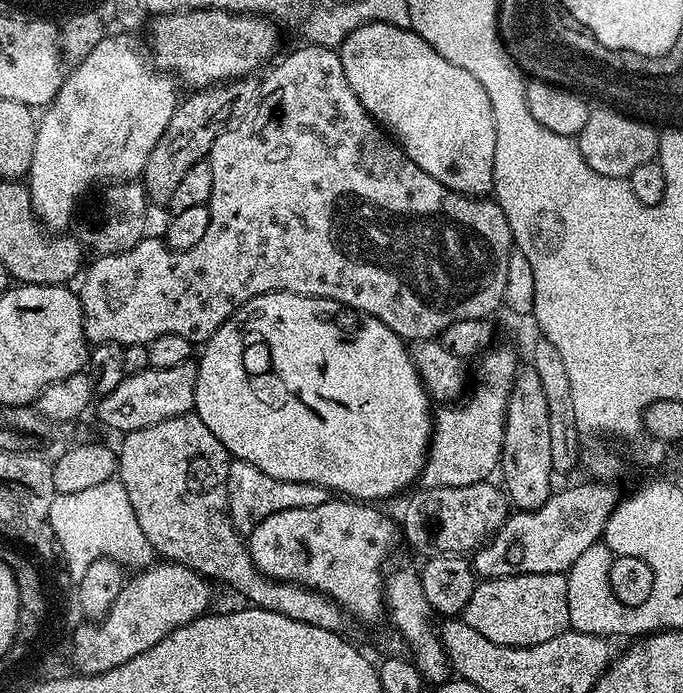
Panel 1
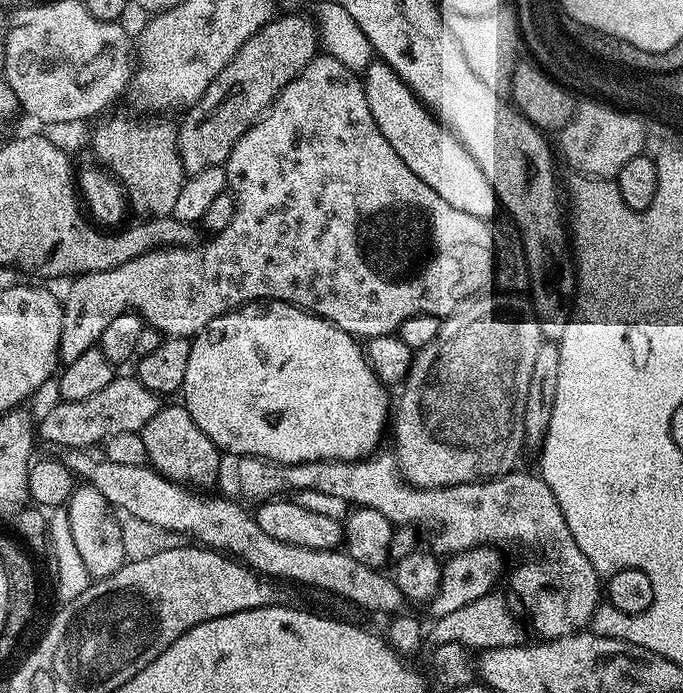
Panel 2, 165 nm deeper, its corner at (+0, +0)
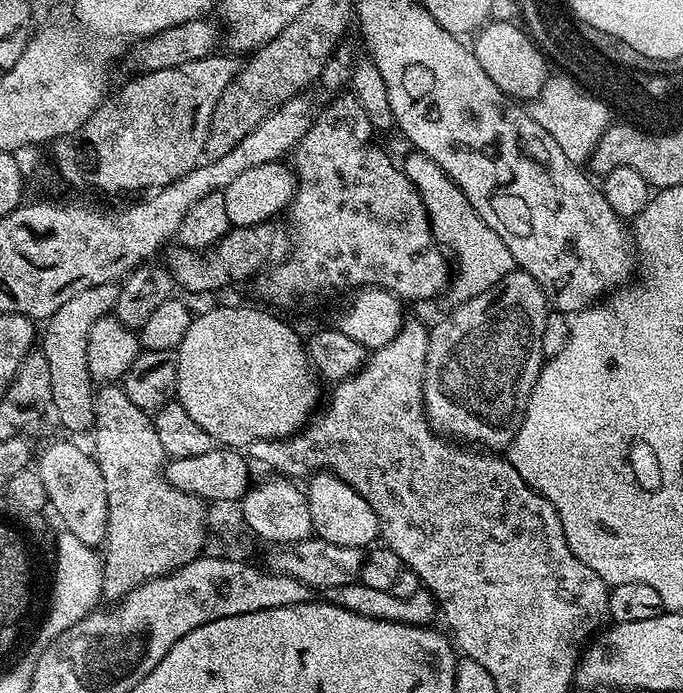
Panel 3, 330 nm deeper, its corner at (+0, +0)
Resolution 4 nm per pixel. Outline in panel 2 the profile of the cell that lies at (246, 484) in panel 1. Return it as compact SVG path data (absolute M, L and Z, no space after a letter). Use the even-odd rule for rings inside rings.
M377 450L370 456L365 456L362 460L315 460L309 464L276 464L273 460L263 460L260 456L241 456L235 461L236 463L236 484L240 487L240 492L245 496L243 499L256 500L255 502L267 502L273 498L283 497L285 494L291 494L298 490L318 490L325 494L337 498L346 498L346 502L350 506L359 506L361 508L373 508L382 514L386 514L386 518L394 526L415 526L417 529L430 528L432 530L432 546L431 551L437 557L447 558L455 556L458 552L469 552L471 548L483 548L485 546L501 546L500 544L521 544L524 548L533 548L534 551L540 552L540 556L536 556L533 560L524 560L512 572L512 592L520 599L520 604L526 611L532 615L532 628L537 632L541 641L557 640L560 636L573 636L575 632L585 631L589 627L588 624L592 620L592 615L597 615L598 609L602 603L602 580L597 576L594 566L590 566L590 558L586 558L586 554L582 554L582 550L578 550L578 542L574 542L574 534L570 534L570 526L566 526L566 518L562 518L562 510L558 506L558 502L554 498L554 494L550 490L550 486L546 486L546 482L539 475L531 476L528 472L520 472L521 470L513 470L499 476L497 480L482 480L478 484L459 484L458 486L446 486L445 488L416 488L412 484L407 484L404 475L400 473L400 467L396 461L395 455L391 451Z

